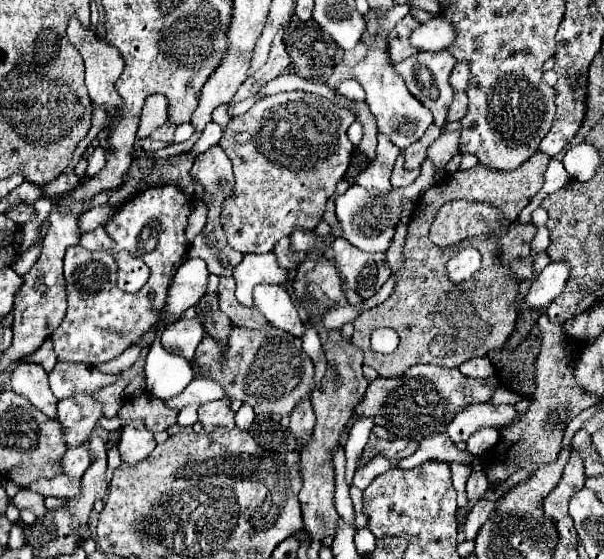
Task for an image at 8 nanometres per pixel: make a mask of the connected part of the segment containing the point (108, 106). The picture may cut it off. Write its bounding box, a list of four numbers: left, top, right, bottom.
[67,18,123,116]

